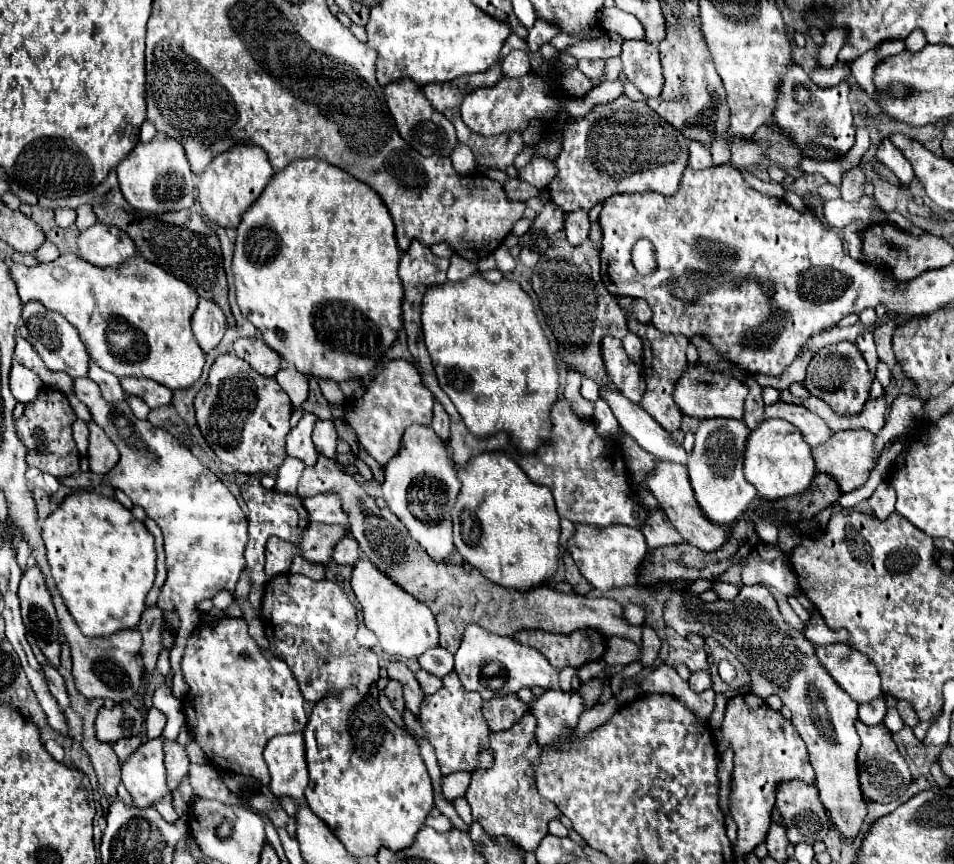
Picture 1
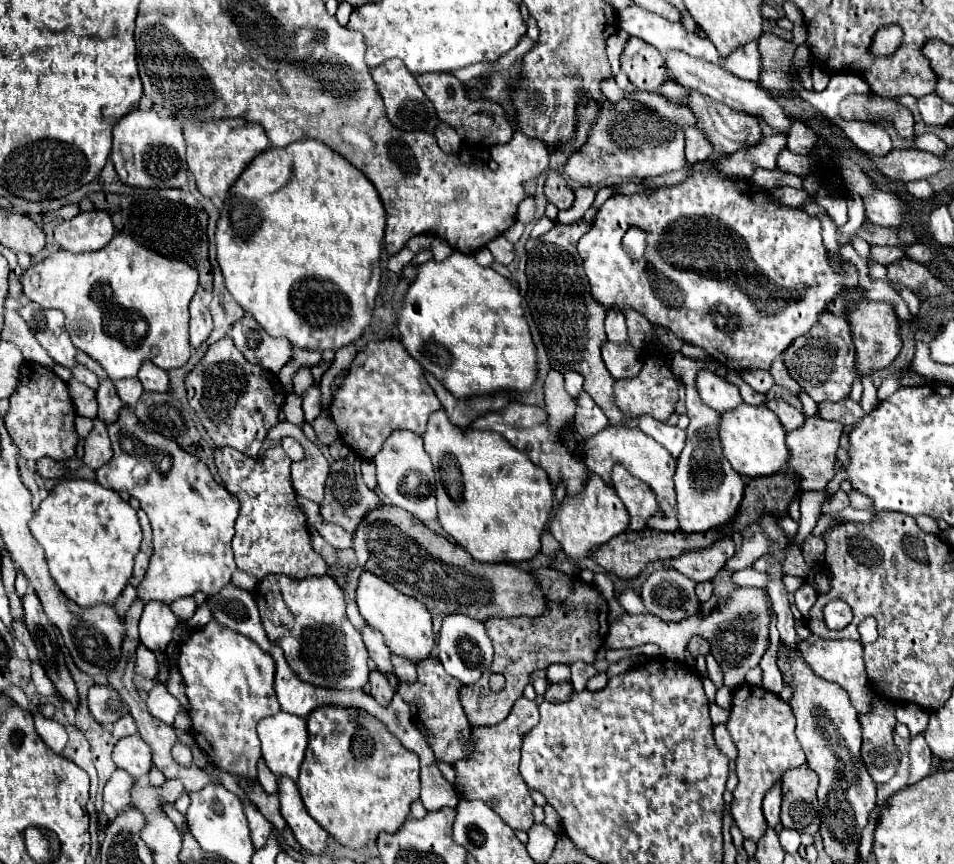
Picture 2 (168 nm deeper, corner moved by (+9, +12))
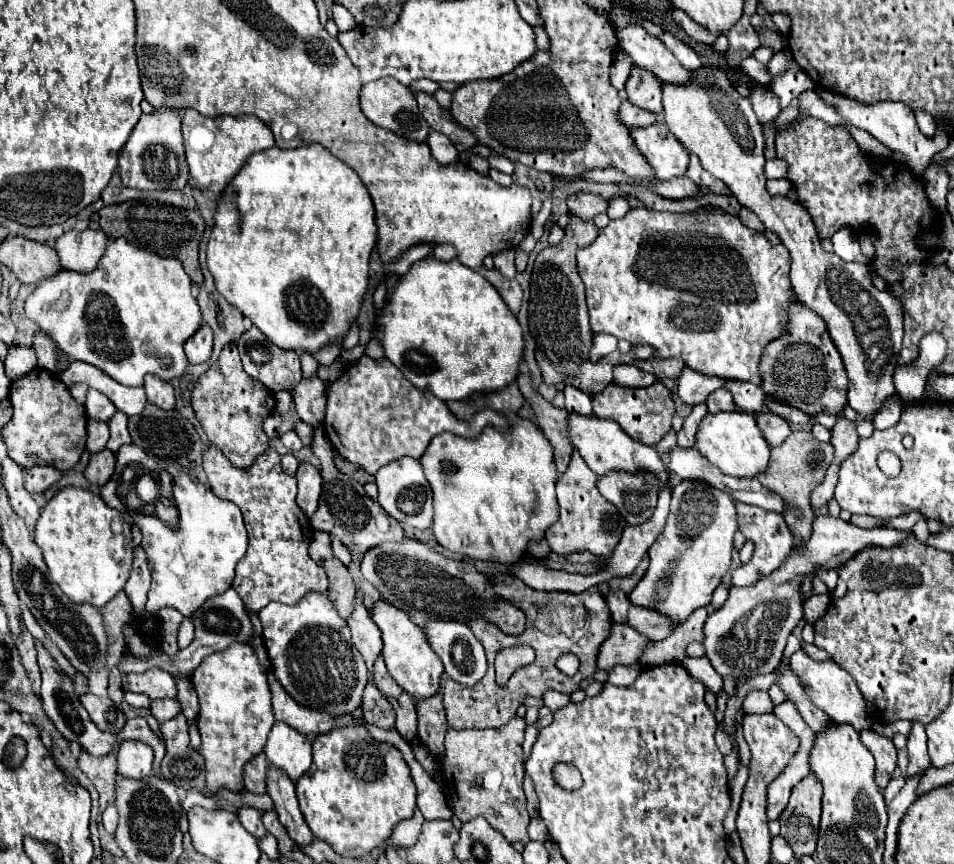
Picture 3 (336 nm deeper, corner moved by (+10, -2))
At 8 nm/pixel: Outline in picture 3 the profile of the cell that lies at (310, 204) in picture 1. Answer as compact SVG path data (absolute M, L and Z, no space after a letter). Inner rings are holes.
M322 145L284 151L270 147L254 153L224 189L214 221L206 259L216 289L274 345L316 353L348 335L368 291L368 263L378 229L368 189L346 163L332 157Z

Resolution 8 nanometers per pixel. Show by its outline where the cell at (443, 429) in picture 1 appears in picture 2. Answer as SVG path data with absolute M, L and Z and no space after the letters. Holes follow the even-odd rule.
M445 411L429 417L423 435L435 467L437 519L441 527L481 563L527 561L539 553L539 537L553 511L547 471L491 431L455 429Z

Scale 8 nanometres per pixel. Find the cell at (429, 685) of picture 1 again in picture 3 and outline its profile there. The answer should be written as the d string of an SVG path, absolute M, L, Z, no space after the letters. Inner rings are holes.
M378 657L378 663L374 663L374 683L386 697L400 697L404 691L402 687L392 679L392 675L386 669L386 663L382 657Z

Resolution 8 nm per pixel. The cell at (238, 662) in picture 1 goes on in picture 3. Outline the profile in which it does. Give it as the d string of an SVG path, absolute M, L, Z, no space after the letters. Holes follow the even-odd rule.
M232 643L228 649L202 659L190 681L200 703L196 725L202 737L198 753L206 761L206 793L220 787L240 793L244 791L244 765L264 749L264 735L276 723L264 669L250 645Z

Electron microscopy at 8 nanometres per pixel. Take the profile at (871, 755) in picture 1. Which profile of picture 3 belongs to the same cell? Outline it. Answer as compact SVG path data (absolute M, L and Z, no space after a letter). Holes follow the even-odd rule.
M862 731L860 739L876 759L874 781L876 781L878 789L884 791L896 769L896 747L890 739L886 739L884 735L878 735L874 731Z

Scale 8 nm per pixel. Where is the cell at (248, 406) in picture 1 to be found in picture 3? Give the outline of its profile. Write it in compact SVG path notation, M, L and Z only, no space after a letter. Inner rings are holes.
M226 345L216 365L198 377L190 399L208 441L216 445L234 467L250 467L256 457L268 449L268 435L264 433L262 425L266 417L274 413L276 399L274 393L270 393L262 383L244 373L236 345Z

